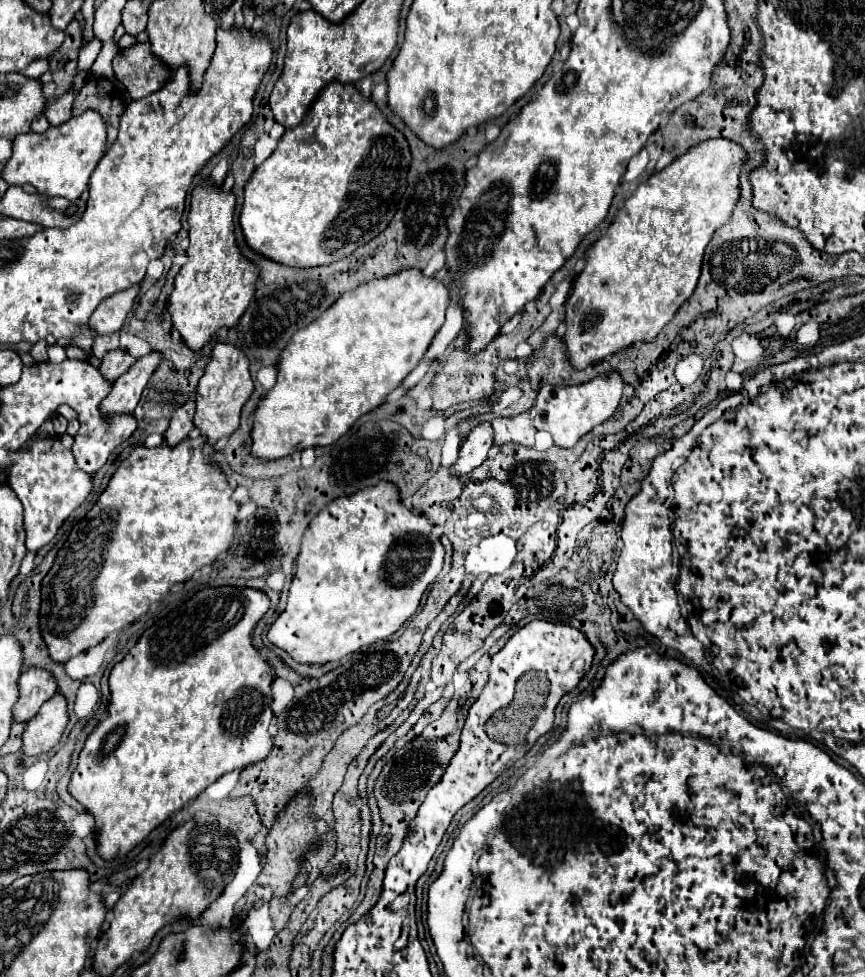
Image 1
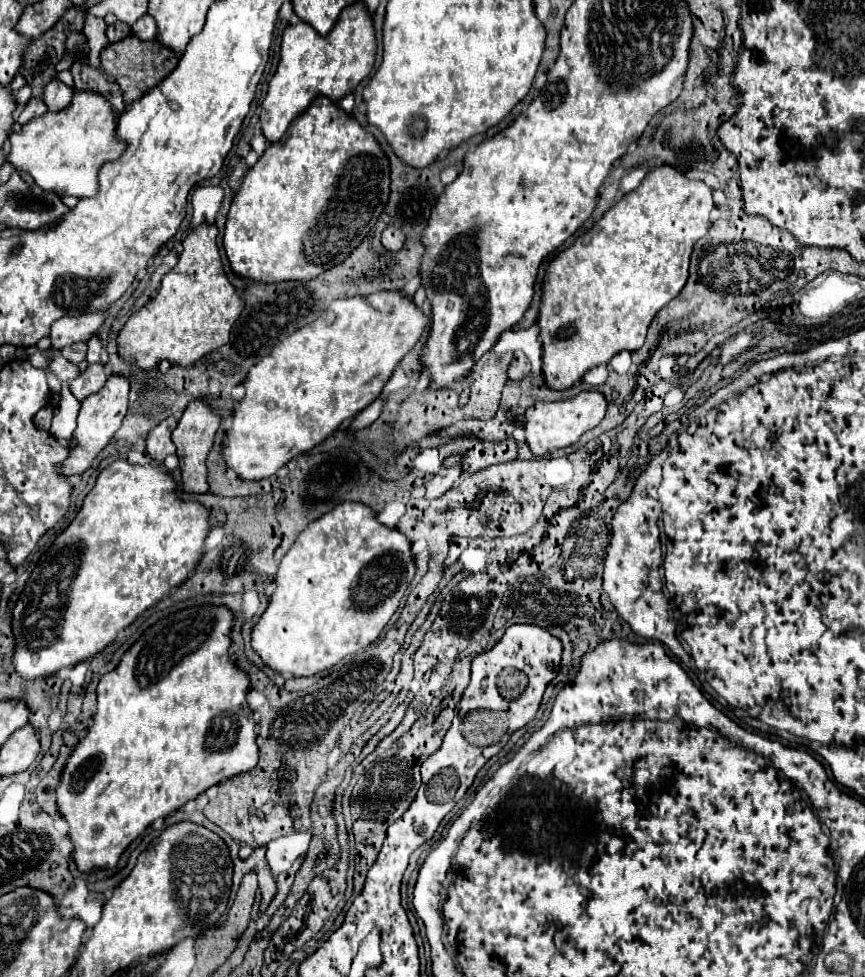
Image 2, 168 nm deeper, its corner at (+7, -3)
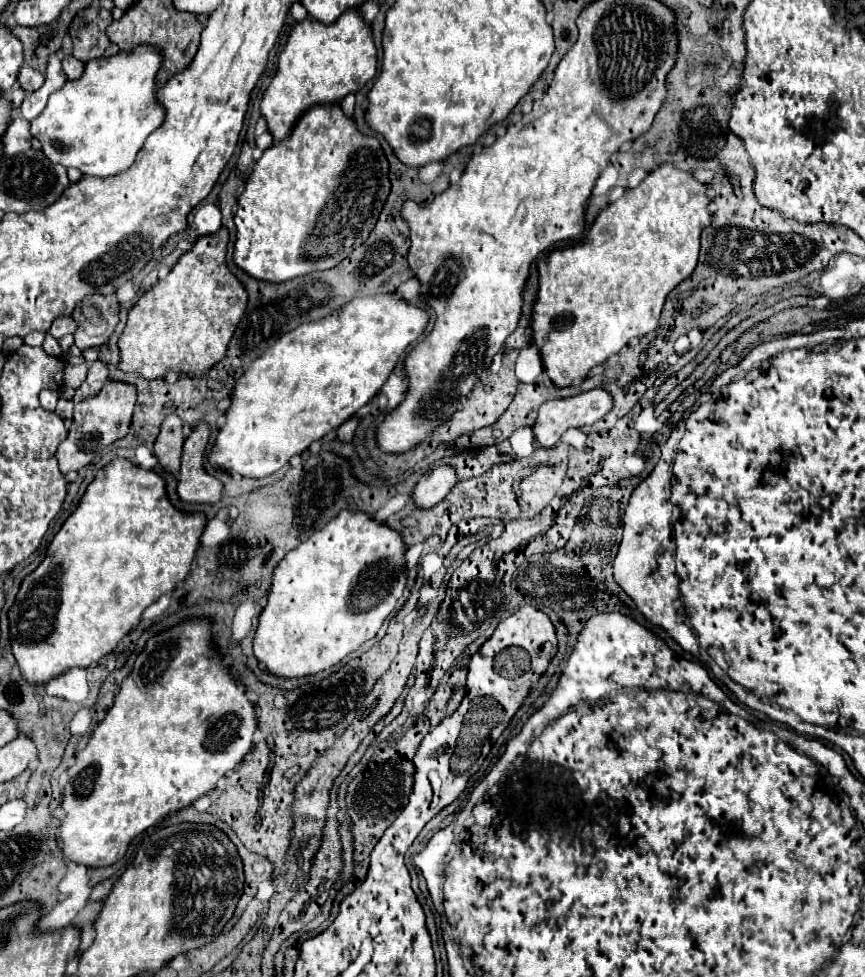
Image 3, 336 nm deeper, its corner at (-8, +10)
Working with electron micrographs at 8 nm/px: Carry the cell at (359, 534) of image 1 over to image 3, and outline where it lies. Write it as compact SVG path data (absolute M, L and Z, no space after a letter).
M344 511L328 521L310 539L276 565L268 603L260 613L254 637L254 655L274 677L306 677L326 671L340 663L348 653L356 651L364 641L372 639L386 617L396 609L396 601L406 585L406 569L402 557L406 545L402 535L366 513Z

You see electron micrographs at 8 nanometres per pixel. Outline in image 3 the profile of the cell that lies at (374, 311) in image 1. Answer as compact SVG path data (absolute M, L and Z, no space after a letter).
M386 293L358 297L328 317L304 323L282 335L236 381L230 407L226 409L226 423L218 431L208 461L230 475L238 473L252 479L262 479L282 469L292 455L304 453L312 441L338 429L380 391L406 347L424 333L426 323L426 311L406 303L396 293Z

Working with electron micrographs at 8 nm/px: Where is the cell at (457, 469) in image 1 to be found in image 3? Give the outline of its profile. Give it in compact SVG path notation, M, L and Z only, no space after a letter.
M438 465L420 477L410 497L414 499L418 509L430 509L436 503L440 503L454 485L456 485L454 467Z

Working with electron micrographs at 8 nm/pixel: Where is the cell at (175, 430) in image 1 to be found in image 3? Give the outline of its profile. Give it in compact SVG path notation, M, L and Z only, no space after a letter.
M168 415L154 443L154 455L158 457L160 467L170 475L176 475L180 469L180 455L182 455L182 445L184 445L182 427L184 425L178 415Z

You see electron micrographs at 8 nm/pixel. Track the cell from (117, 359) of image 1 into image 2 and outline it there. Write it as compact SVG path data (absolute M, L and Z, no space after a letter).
M89 364L89 368L71 384L71 392L81 402L89 394L97 392L105 384L105 380L107 380L105 366L103 364Z

